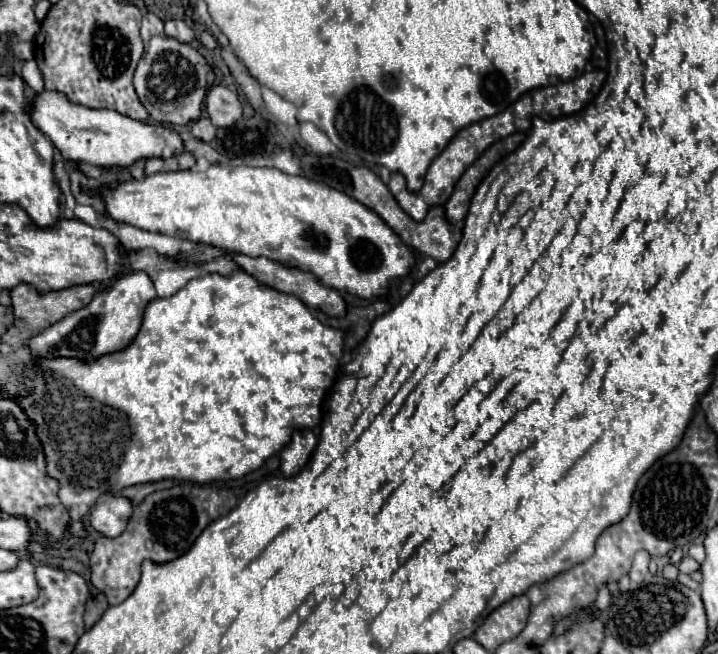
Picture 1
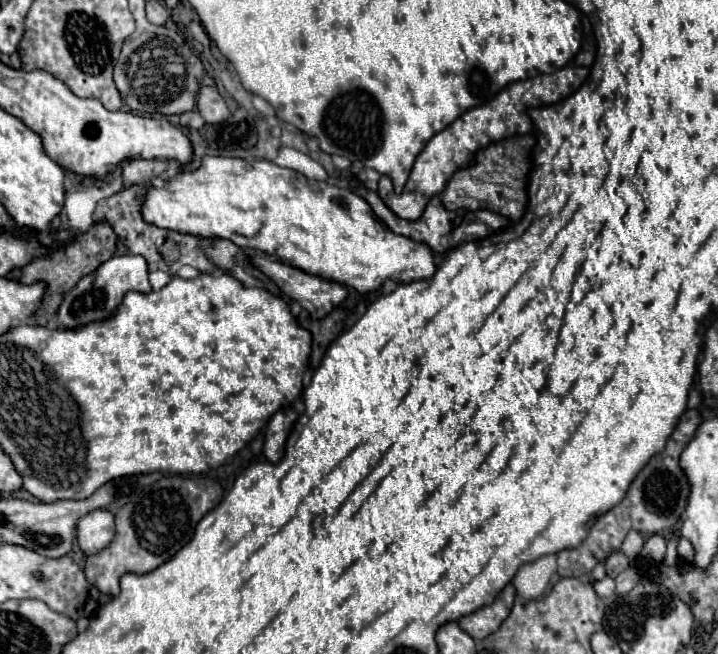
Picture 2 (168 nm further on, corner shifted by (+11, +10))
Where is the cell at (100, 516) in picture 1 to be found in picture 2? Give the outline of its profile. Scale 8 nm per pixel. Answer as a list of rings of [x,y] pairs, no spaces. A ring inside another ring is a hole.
[[[97,510],[77,522],[77,542],[85,556],[105,550],[115,536],[115,520],[111,512]]]

